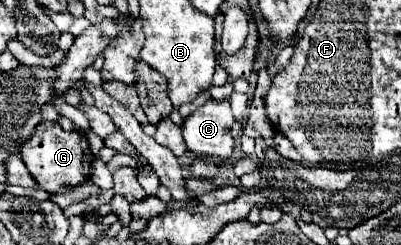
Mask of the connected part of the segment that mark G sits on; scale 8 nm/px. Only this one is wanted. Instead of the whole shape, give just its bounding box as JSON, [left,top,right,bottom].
[21,122,93,194]

